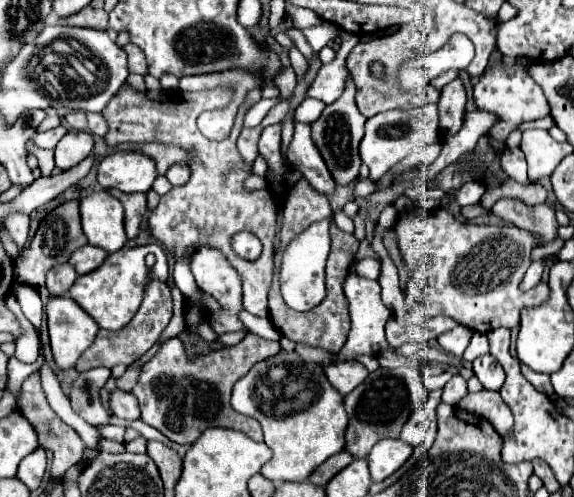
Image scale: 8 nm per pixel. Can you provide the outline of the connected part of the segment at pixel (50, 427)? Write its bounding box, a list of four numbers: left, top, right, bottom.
[19,374,85,480]

